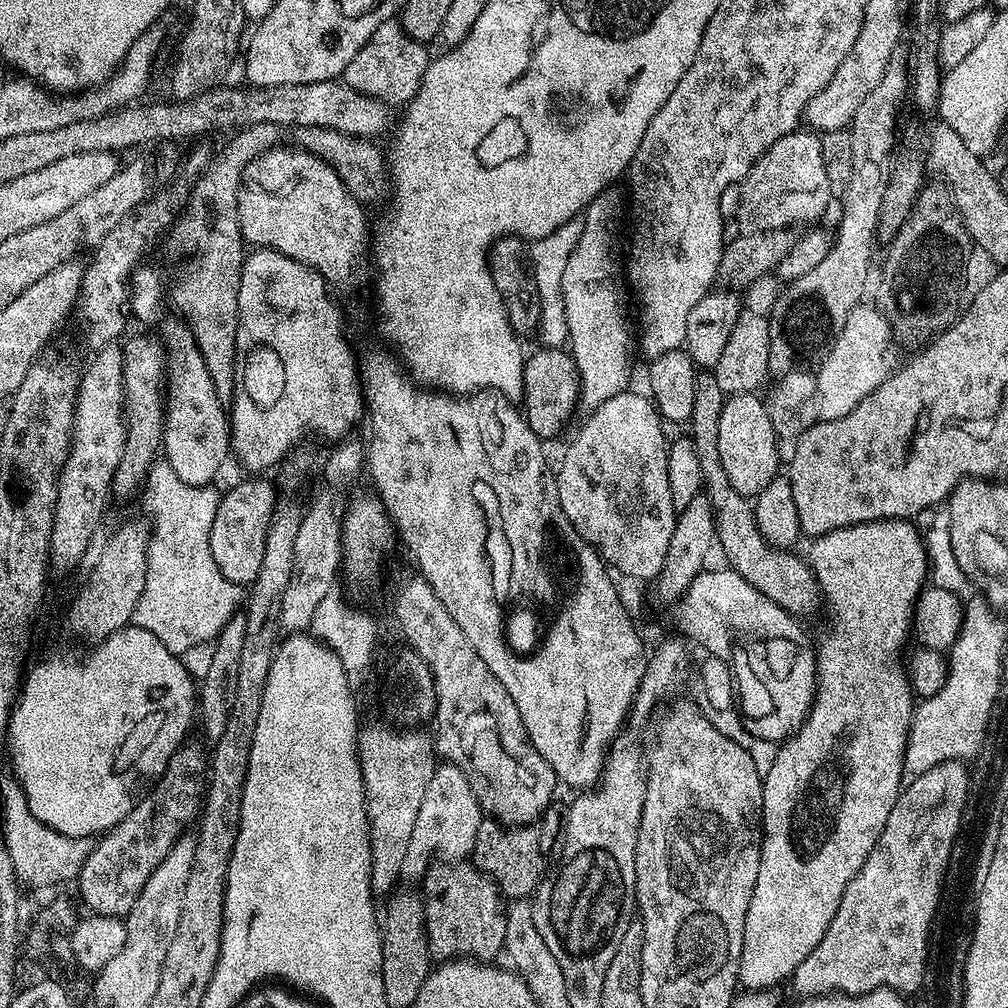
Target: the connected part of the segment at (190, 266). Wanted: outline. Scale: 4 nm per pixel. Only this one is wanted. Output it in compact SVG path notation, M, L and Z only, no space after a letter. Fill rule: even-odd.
M258 122L257 124L251 124L248 128L239 129L235 133L236 136L228 145L224 148L224 153L220 157L213 159L211 163L205 167L202 175L195 181L196 189L192 192L192 201L187 204L183 209L184 217L180 221L177 219L175 223L171 225L170 235L167 237L168 244L176 252L181 252L184 256L189 256L189 260L185 262L184 277L180 280L180 290L176 294L176 304L180 307L179 315L183 317L189 328L196 334L196 345L198 350L202 354L202 362L206 362L206 370L210 370L210 378L214 382L214 386L217 390L217 396L220 401L228 402L232 399L232 392L236 389L236 335L238 334L238 318L240 317L240 311L238 310L238 286L240 285L240 279L242 278L242 266L244 265L244 258L246 255L246 241L244 235L240 233L240 219L238 218L238 194L240 193L240 185L244 183L244 171L246 166L250 166L250 162L257 160L263 152L270 151L271 148L277 147L281 143L280 134L282 134L282 128L277 124L271 124L270 122Z

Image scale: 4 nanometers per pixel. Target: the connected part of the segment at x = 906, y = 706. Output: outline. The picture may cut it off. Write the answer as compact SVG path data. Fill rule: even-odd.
M905 518L902 520L871 520L865 524L855 524L854 526L846 526L839 528L833 532L827 532L824 536L815 537L811 541L812 556L810 555L810 563L812 572L816 576L816 581L820 587L820 595L823 603L828 604L828 616L832 621L828 624L828 629L820 636L820 644L815 645L816 649L816 694L812 702L812 709L808 712L808 717L802 722L793 736L789 736L787 740L783 741L776 749L776 757L774 758L774 766L770 766L770 774L763 776L764 781L764 823L762 825L762 839L760 842L760 865L758 866L758 882L754 882L754 894L750 898L750 910L746 910L746 926L744 927L744 937L742 938L742 958L740 959L740 975L738 977L739 983L748 990L772 990L791 977L792 972L797 966L806 958L806 954L810 954L810 950L814 950L814 946L818 946L818 942L822 942L822 934L826 934L826 930L830 926L830 922L834 922L834 914L838 914L838 902L842 902L842 894L846 894L846 886L850 886L852 879L858 874L858 870L862 870L862 862L866 862L866 858L870 854L870 850L874 850L874 842L878 842L878 838L882 834L882 830L886 826L886 818L890 818L890 810L894 810L896 799L900 796L902 791L902 781L904 780L904 751L908 745L908 731L912 729L912 714L914 711L914 693L912 690L912 682L909 673L906 671L906 664L900 661L900 655L904 652L904 647L908 644L908 636L913 635L914 632L914 609L916 601L919 600L921 591L926 586L926 581L930 576L930 561L928 558L928 549L926 547L925 537L922 532L912 525L911 519Z

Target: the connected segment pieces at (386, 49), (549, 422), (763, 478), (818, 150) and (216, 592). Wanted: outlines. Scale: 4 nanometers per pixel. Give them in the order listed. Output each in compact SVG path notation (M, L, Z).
M393 18L382 22L382 26L378 26L378 30L370 34L366 46L362 46L358 54L354 54L350 66L346 66L342 77L343 83L349 84L355 92L381 100L383 104L407 106L414 94L418 94L418 86L428 69L430 53L424 48L427 47L421 41L406 34L399 19Z
M537 347L533 356L529 355L524 362L524 394L522 397L522 411L530 430L541 442L549 442L572 420L572 415L578 412L580 403L580 375L576 369L576 363L572 361L571 351L564 348Z
M747 392L725 399L722 418L718 418L718 458L722 458L722 470L726 470L726 478L738 494L755 498L776 477L780 464L776 443L774 422L770 422L767 403L759 395Z
M797 130L778 138L748 171L740 190L739 219L745 229L765 232L818 219L827 210L828 199L834 196L830 182L826 182L820 136L811 130Z
M166 462L153 464L144 481L142 497L150 521L148 569L146 590L134 606L132 624L150 630L166 650L179 657L191 647L211 645L246 600L245 589L230 582L210 554L210 532L221 495L216 486L199 488L182 482Z

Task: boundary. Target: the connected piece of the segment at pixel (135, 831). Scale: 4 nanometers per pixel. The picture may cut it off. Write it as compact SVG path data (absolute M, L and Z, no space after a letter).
M185 742L168 760L166 770L150 791L137 803L122 822L118 822L99 837L92 852L80 867L80 896L89 913L97 916L126 918L142 888L154 870L170 854L188 828L197 823L202 812L206 777L210 767L210 756L200 744Z

